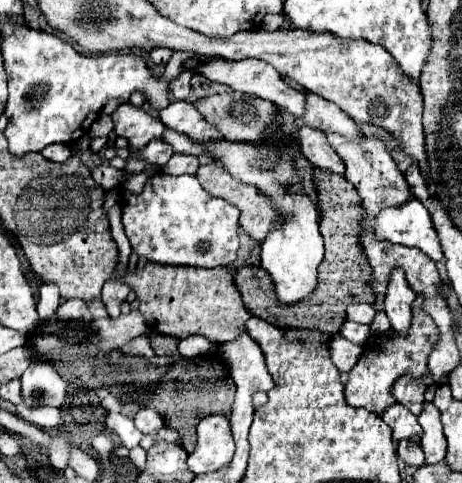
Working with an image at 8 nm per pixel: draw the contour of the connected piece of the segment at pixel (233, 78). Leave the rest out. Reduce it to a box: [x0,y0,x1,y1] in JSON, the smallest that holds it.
[196,59,304,119]

